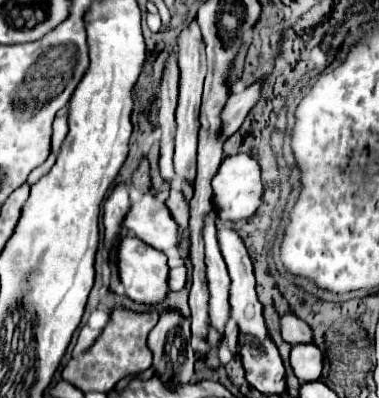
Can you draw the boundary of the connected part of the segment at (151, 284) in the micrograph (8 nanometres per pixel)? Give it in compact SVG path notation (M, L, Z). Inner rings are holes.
M125 237L119 245L119 275L125 285L127 295L145 305L157 305L167 299L169 283L167 283L167 255L153 249L151 245L145 245L137 237Z

